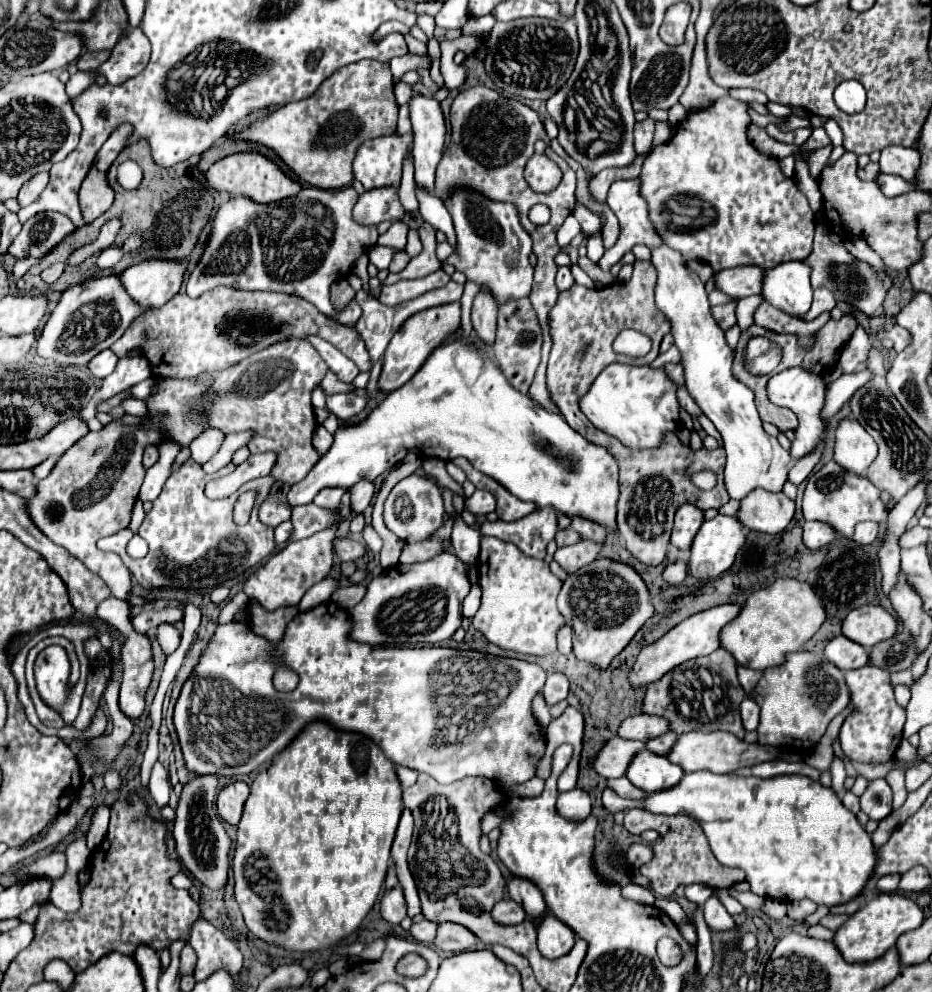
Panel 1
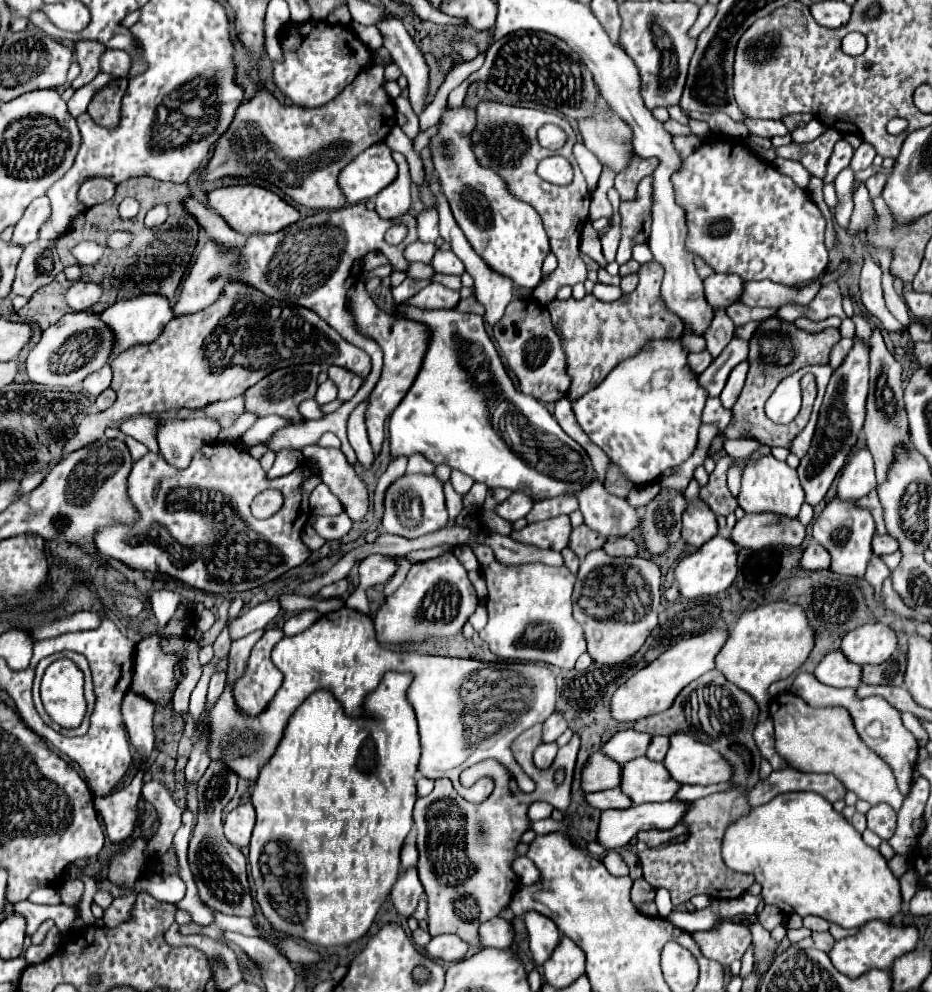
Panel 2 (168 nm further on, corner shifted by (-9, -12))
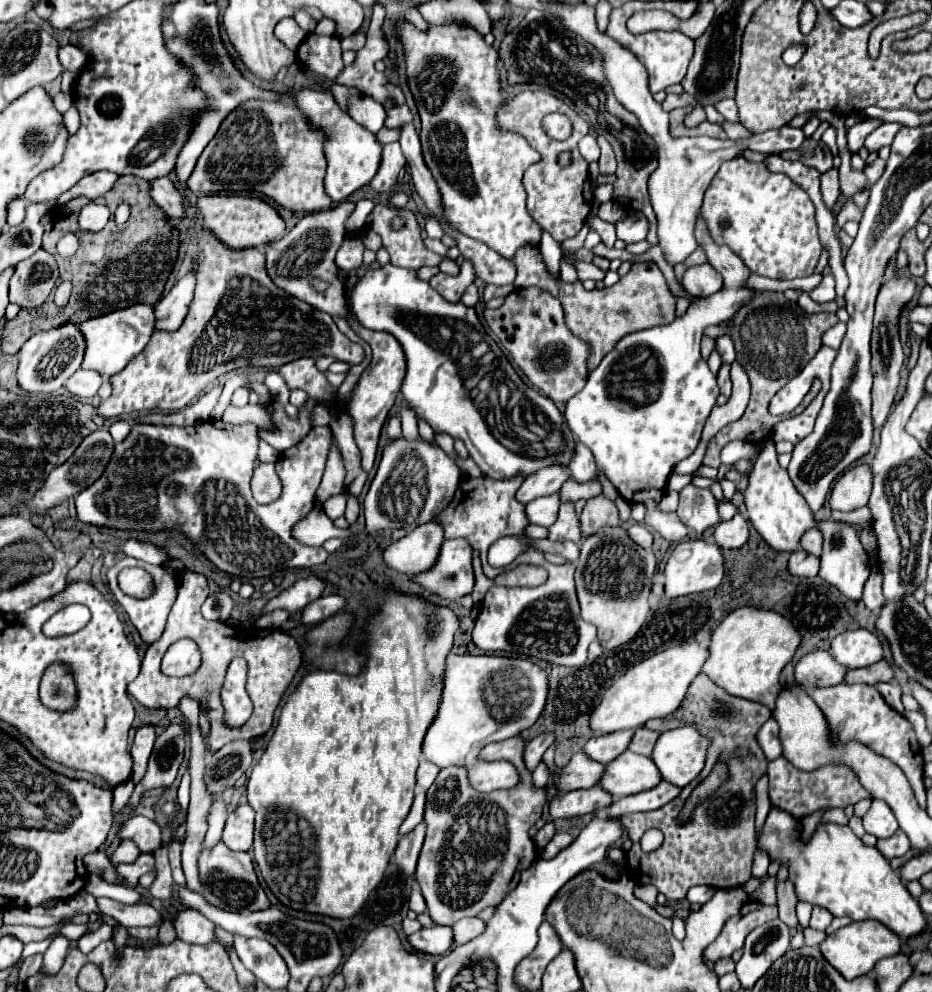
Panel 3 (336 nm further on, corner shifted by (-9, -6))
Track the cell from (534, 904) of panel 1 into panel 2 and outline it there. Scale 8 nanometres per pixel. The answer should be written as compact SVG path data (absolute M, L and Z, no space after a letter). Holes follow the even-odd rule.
M528 911L524 915L524 923L528 929L532 955L534 955L536 963L544 963L550 957L552 949L558 945L560 931L552 919L548 919L536 911Z

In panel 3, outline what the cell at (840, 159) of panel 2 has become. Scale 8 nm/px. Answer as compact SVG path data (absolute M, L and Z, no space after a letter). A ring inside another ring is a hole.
M866 117L862 119L860 123L856 123L854 127L848 129L848 145L850 145L850 151L856 153L862 145L864 145L864 139L878 127L882 125L884 121L882 119L872 119L872 117Z

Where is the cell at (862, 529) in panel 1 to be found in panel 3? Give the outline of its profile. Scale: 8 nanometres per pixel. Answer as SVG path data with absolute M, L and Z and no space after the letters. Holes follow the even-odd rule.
M872 571L872 575L868 577L866 585L864 585L864 597L862 597L864 605L872 611L872 613L880 613L882 605L884 605L884 595L882 595L882 575L878 571Z

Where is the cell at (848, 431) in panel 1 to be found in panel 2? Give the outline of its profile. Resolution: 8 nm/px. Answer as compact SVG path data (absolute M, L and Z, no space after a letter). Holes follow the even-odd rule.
M868 447L858 449L850 461L846 461L840 481L838 481L838 495L840 499L860 499L868 495L876 487L874 477L874 459L868 451Z

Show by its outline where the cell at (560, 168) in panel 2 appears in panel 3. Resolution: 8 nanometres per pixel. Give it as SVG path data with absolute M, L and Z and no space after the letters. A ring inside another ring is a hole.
M398 21L394 23L394 29L396 39L404 47L408 87L422 119L422 155L440 191L442 217L450 227L456 227L458 233L486 243L506 259L512 259L522 245L538 245L542 229L526 211L526 191L522 187L522 175L534 161L538 161L538 153L530 147L526 137L500 129L496 121L498 109L506 103L506 97L500 91L500 55L496 47L488 45L484 35L472 25L446 23L430 25L428 31L420 31L408 21Z

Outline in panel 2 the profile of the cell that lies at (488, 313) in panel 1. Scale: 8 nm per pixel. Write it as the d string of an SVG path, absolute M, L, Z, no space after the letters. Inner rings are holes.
M430 181L430 189L432 189L432 193L436 195L436 203L438 203L438 213L440 213L440 237L452 245L452 251L458 255L458 259L464 263L466 271L472 275L472 279L474 279L474 291L476 291L474 295L476 295L476 299L484 305L484 309L486 309L486 313L484 313L486 323L494 325L494 323L498 323L498 321L502 319L502 315L504 315L508 303L512 301L512 297L514 297L514 287L512 287L510 279L506 279L506 277L502 277L502 275L494 275L494 273L490 271L490 267L486 267L486 263L482 263L482 259L474 253L474 249L472 249L470 243L466 241L466 237L462 235L460 227L456 225L456 221L454 221L454 217L452 217L452 211L450 211L450 207L448 207L448 203L446 203L442 191L440 191L440 185L438 185L436 181Z

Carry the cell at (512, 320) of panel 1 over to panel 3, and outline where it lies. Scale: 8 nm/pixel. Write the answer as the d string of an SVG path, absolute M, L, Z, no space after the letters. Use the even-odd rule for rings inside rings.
M540 287L514 289L498 309L484 309L484 321L500 343L510 351L514 363L524 371L534 387L554 403L566 403L588 381L586 361L590 343L578 339L564 323L560 301Z

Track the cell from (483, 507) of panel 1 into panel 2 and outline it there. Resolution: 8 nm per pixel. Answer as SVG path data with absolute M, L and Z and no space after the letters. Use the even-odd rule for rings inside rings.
M512 493L510 499L498 503L494 511L498 517L502 517L506 521L518 521L532 509L532 505L534 505L534 501L530 497L526 497L526 493Z

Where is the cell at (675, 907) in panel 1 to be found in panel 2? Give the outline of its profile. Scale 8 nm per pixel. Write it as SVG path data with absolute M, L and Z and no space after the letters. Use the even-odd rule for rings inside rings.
M722 921L712 931L695 931L692 936L700 945L702 955L718 961L722 967L730 967L732 961L742 959L752 941L748 927L736 925L732 921Z

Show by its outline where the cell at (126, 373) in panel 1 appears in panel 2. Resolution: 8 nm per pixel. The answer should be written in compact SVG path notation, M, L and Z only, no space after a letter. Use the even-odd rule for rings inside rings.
M106 389L106 391L94 401L94 407L96 407L96 411L104 411L104 409L108 409L114 401L116 401L116 391L114 391L114 389Z

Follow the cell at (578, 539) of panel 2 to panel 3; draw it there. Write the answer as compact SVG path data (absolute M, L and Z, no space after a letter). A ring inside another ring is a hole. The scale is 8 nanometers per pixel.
M604 495L588 499L584 511L580 513L580 527L584 537L588 537L590 533L598 533L598 529L606 525L618 525L618 523L620 519L618 519L616 505Z

